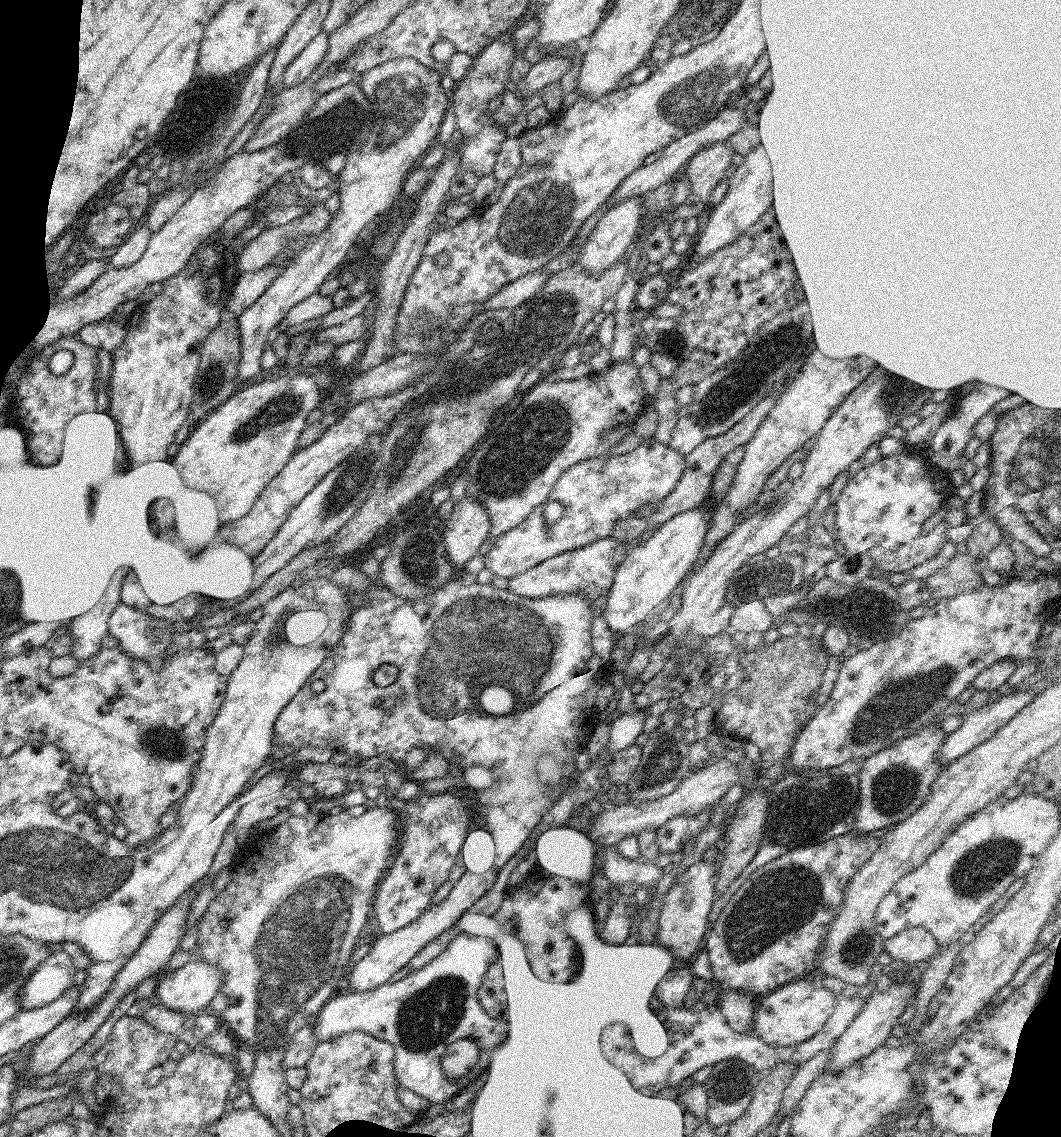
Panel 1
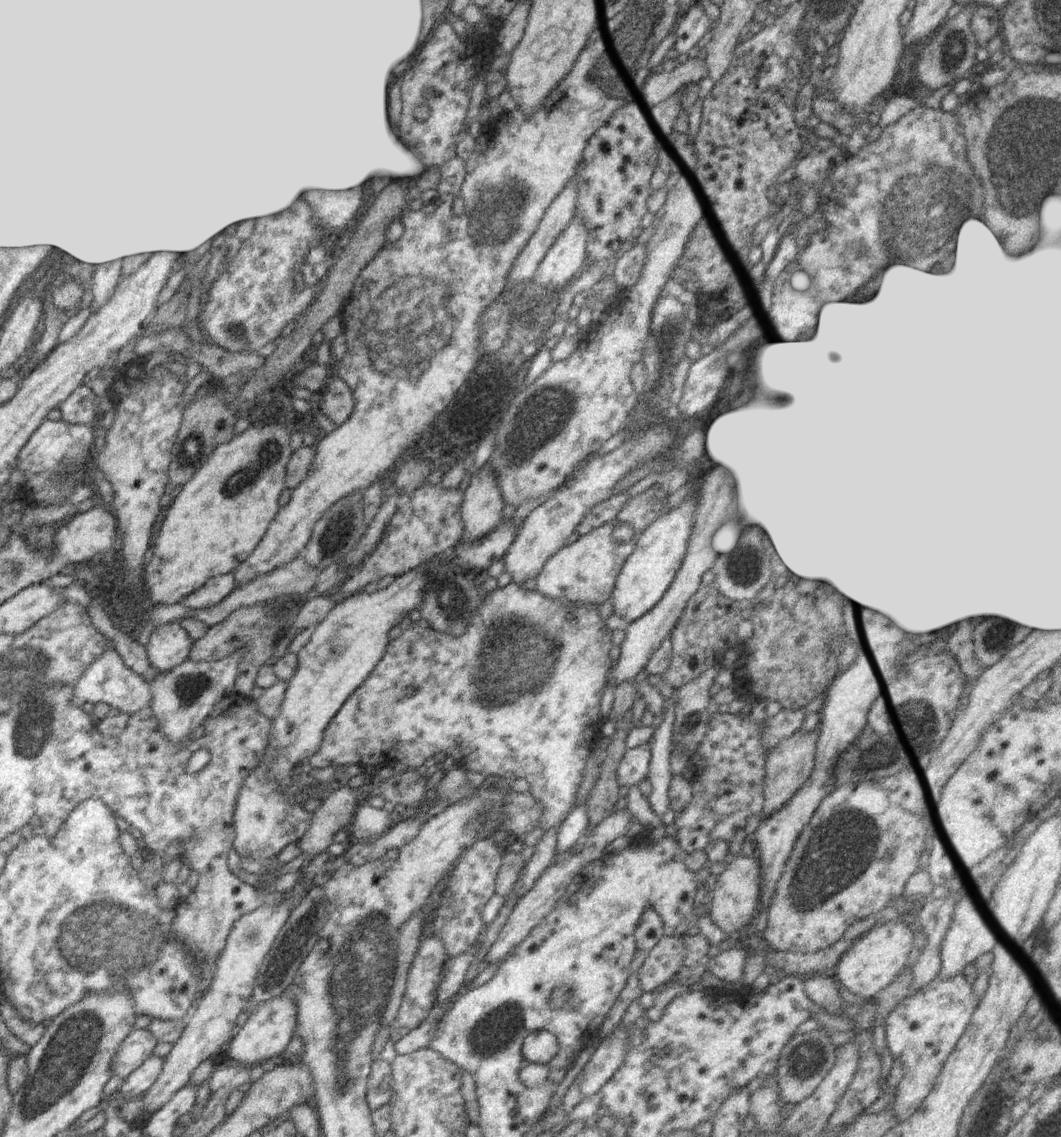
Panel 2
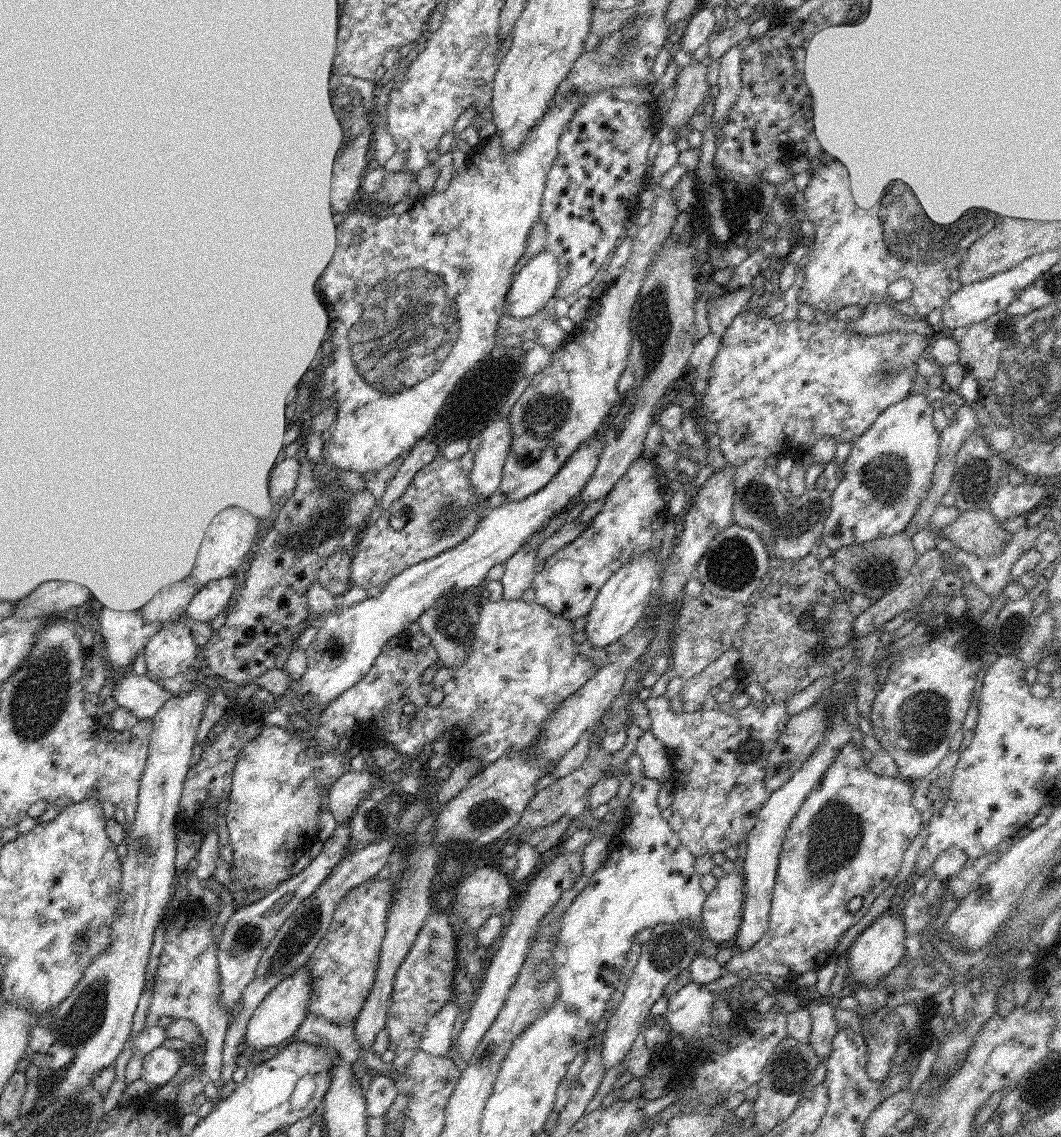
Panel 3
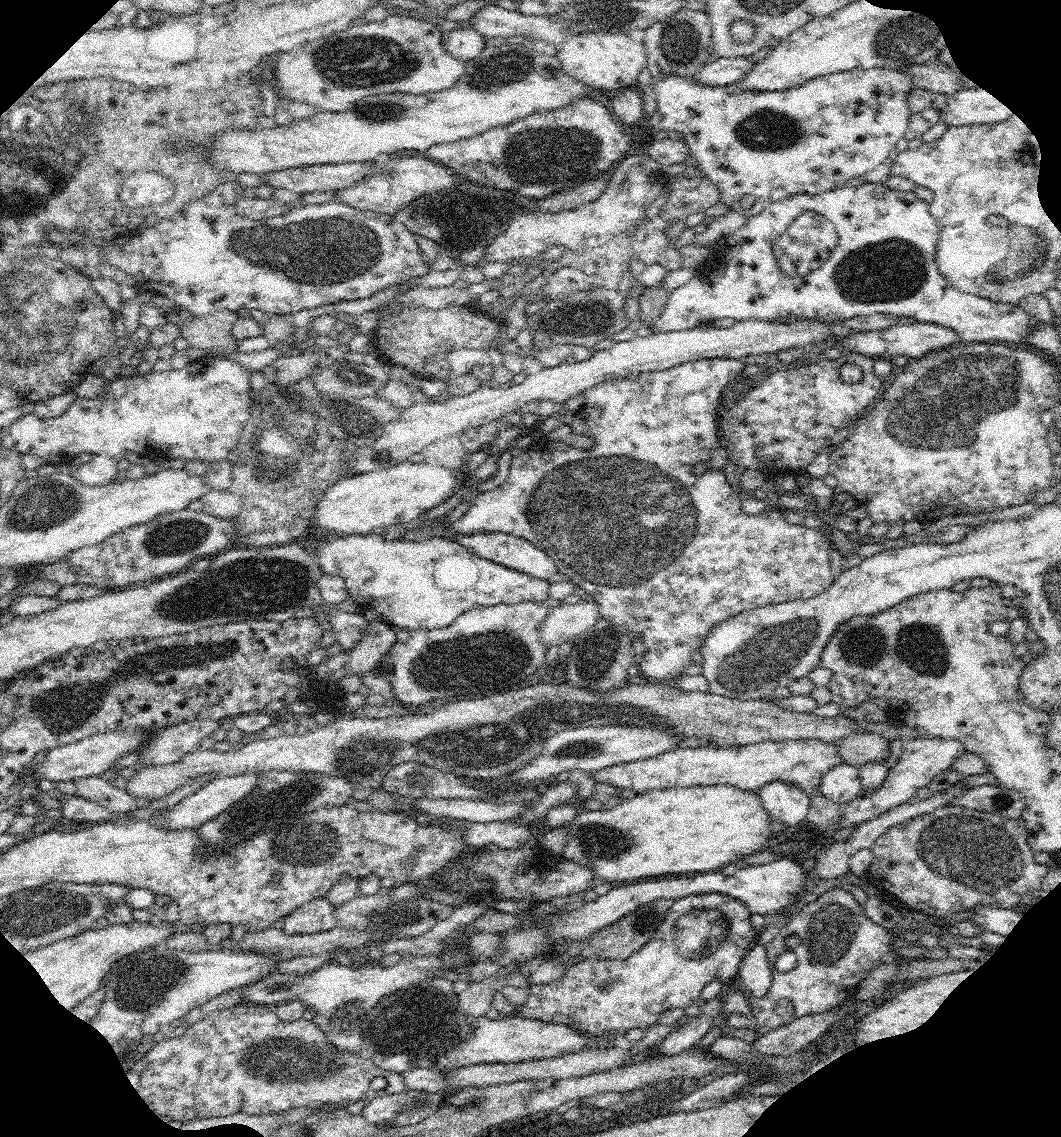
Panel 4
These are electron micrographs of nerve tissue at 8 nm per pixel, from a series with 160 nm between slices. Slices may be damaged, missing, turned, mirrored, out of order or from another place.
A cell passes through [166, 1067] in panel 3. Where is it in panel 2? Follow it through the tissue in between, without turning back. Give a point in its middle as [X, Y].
[136, 1085]

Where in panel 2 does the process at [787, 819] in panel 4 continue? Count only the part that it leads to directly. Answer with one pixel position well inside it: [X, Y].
[217, 590]

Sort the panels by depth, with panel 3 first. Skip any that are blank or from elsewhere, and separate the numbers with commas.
3, 2, 1, 4

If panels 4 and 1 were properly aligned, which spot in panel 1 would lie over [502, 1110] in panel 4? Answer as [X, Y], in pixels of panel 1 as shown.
[223, 119]

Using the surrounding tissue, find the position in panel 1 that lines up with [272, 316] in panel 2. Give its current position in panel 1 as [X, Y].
[300, 282]

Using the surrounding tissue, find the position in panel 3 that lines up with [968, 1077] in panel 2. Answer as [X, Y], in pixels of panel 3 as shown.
[951, 1084]

